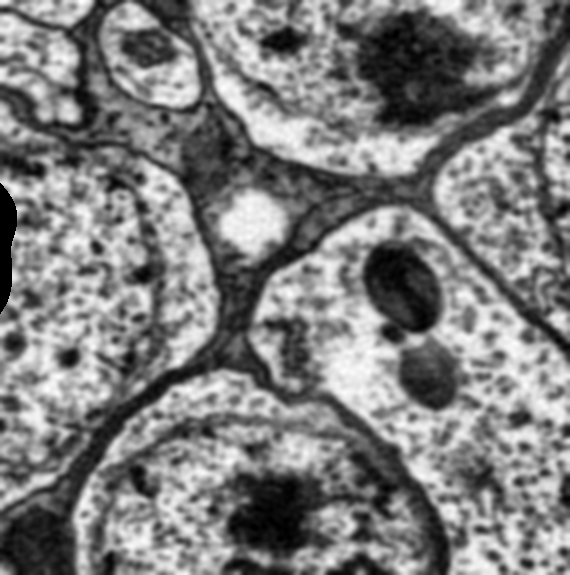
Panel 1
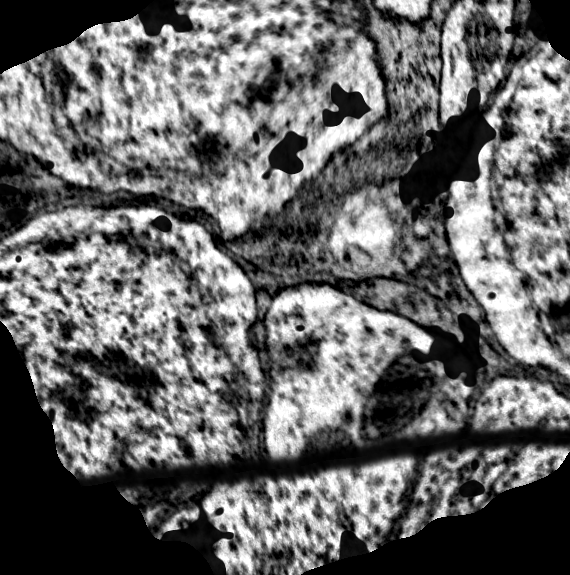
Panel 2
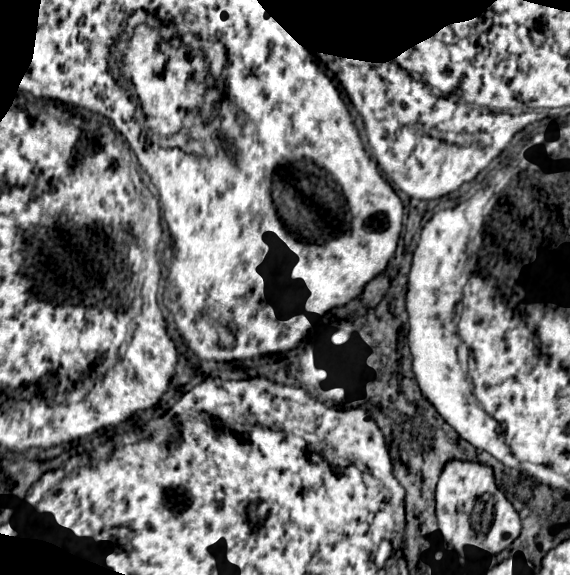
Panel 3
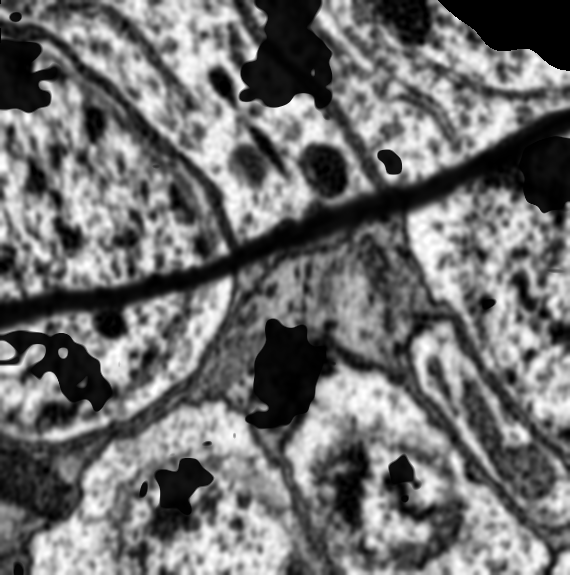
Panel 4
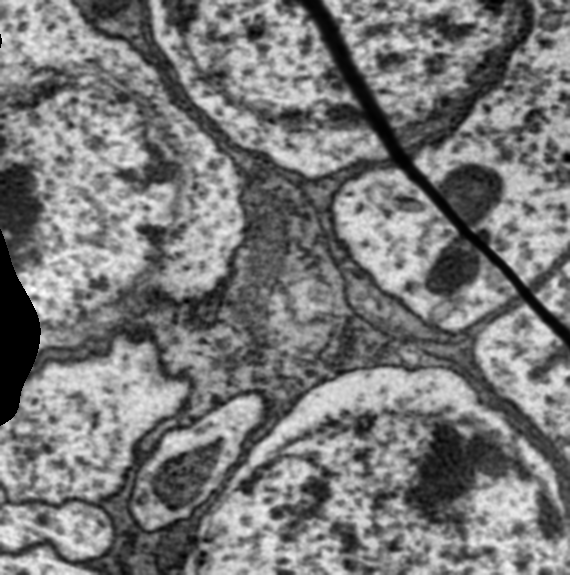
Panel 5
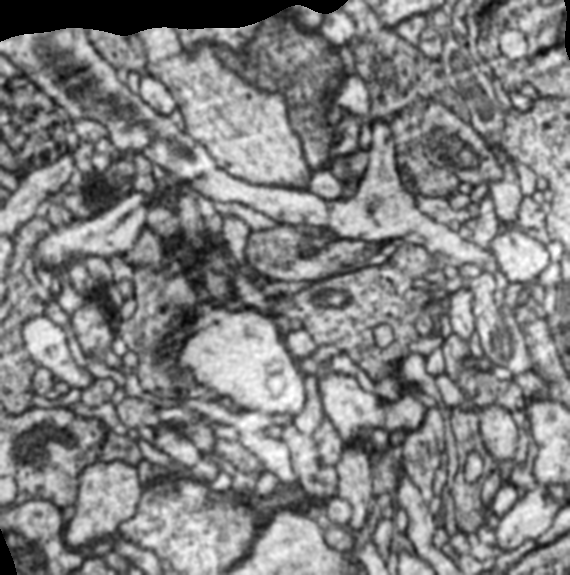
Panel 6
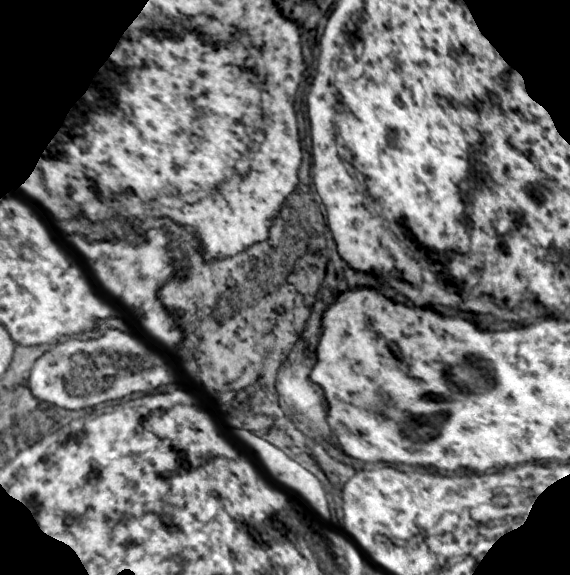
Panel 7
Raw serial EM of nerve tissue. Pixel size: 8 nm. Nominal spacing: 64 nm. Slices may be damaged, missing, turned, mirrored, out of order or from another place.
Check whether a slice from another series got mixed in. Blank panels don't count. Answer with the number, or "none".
6

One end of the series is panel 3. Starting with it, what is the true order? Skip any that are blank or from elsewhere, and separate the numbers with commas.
3, 1, 2, 5, 7, 4

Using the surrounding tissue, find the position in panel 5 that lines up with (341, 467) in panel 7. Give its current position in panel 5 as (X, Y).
(460, 344)

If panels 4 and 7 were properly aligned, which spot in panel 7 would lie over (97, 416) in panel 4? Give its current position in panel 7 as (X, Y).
(326, 70)

